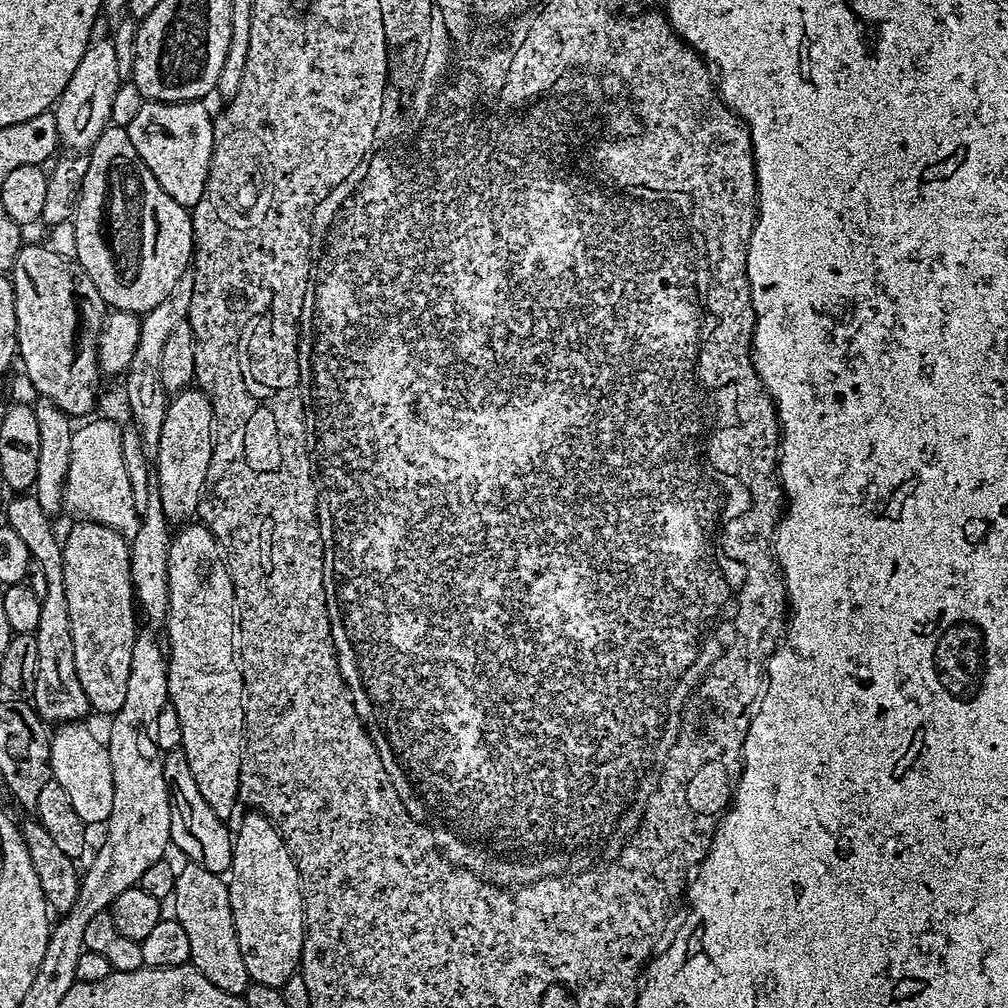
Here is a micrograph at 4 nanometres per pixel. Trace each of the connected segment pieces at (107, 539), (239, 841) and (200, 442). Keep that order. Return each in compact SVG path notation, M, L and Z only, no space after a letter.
M81 519L80 524L76 524L65 535L62 540L64 550L64 581L66 582L66 606L70 606L70 634L74 634L74 670L78 670L78 682L82 682L82 690L86 690L88 707L93 713L105 712L108 718L116 715L118 710L122 710L122 702L126 702L126 681L130 678L130 654L134 654L134 642L138 631L136 616L138 620L138 605L134 599L132 590L132 575L130 574L130 547L129 541L124 539L122 534L118 534L110 526L99 524L93 520Z
M259 810L247 814L240 829L234 832L232 866L227 881L230 910L234 914L238 950L242 950L249 981L281 989L300 966L304 949L304 895L300 892L296 861L280 829Z
M192 386L175 393L168 401L166 418L154 457L154 475L158 480L162 510L169 525L183 525L195 517L192 516L195 512L197 515L206 496L213 447L214 417L207 394Z

